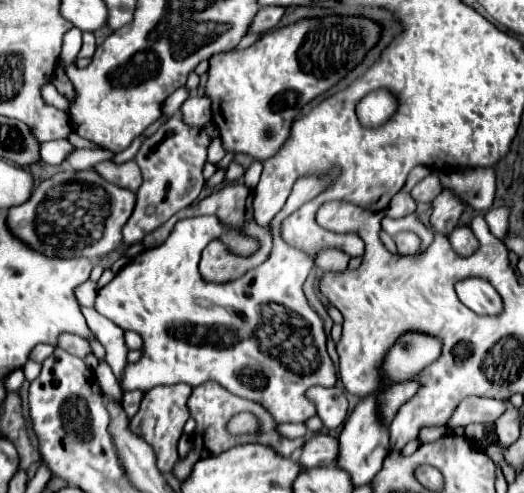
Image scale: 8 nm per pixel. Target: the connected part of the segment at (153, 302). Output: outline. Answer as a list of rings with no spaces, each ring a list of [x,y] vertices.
[[[333,167],[321,177],[305,175],[295,183],[295,191],[291,193],[287,205],[277,213],[277,217],[271,223],[271,231],[273,231],[271,255],[259,267],[247,271],[239,279],[233,279],[229,287],[225,287],[223,283],[205,281],[201,277],[197,269],[201,251],[217,238],[234,253],[247,256],[259,249],[259,243],[241,231],[238,234],[236,229],[224,227],[215,216],[198,216],[181,219],[165,243],[139,253],[123,267],[123,271],[115,275],[111,283],[99,289],[95,309],[103,317],[119,325],[123,331],[135,331],[143,337],[143,357],[135,365],[129,365],[127,373],[123,373],[125,391],[139,389],[145,393],[157,385],[175,385],[175,383],[187,383],[191,387],[197,387],[203,381],[213,379],[229,393],[263,405],[263,409],[267,409],[277,423],[303,423],[315,415],[315,407],[305,399],[305,391],[311,385],[333,387],[337,377],[335,377],[333,361],[327,353],[327,345],[325,345],[327,337],[323,331],[323,321],[309,307],[301,291],[303,281],[307,279],[313,267],[313,257],[283,241],[281,223],[303,203],[311,201],[323,189],[331,187],[339,171],[341,171],[339,167]]]

